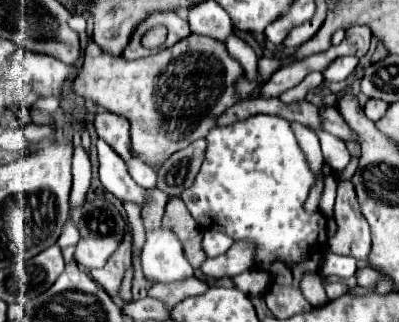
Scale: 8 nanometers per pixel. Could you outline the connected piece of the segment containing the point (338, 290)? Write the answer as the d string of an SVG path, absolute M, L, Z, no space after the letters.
M323 282L323 286L329 300L334 300L348 293L349 291L348 287L340 282L333 282L333 283Z

